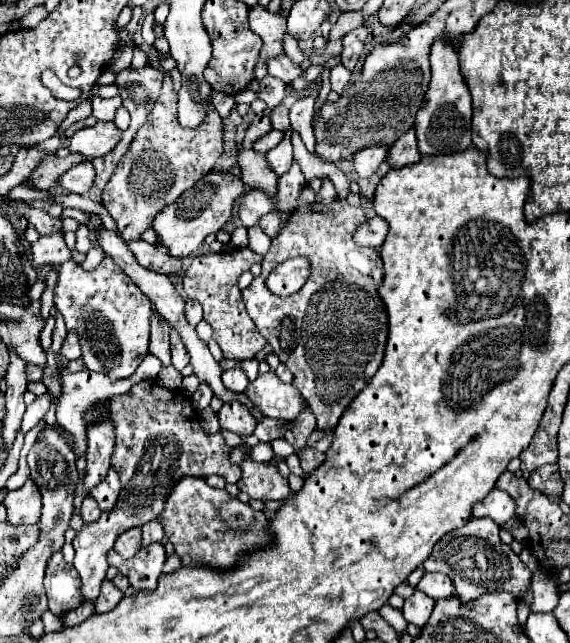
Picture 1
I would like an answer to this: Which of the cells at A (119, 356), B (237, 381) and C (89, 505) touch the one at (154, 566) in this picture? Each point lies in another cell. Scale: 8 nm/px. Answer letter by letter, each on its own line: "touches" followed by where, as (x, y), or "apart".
A: apart
B: apart
C: apart

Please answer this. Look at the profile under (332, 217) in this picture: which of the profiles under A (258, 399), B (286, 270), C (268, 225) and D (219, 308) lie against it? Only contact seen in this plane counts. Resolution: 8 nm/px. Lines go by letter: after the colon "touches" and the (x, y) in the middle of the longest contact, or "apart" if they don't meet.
A: touches (300, 393)
B: touches (282, 262)
C: touches (280, 230)
D: touches (252, 318)

